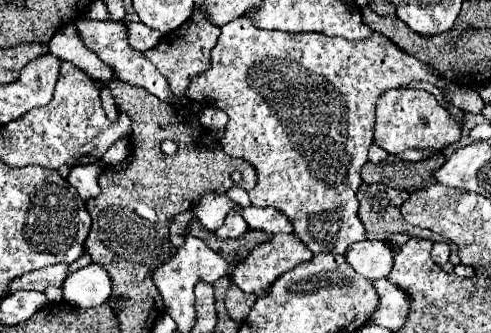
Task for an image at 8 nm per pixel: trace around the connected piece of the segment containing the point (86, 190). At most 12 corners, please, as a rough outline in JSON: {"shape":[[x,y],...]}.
{"shape":[[101,160],[70,169],[68,183],[84,201],[101,189],[98,176],[106,167]]}

